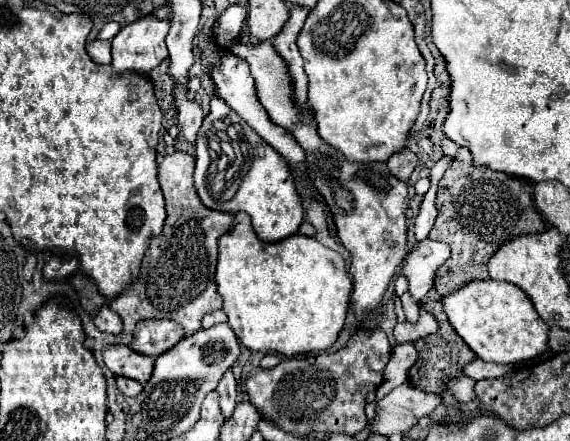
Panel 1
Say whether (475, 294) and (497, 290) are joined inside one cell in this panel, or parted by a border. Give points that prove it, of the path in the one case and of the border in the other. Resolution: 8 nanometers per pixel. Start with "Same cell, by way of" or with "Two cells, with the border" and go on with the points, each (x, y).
Same cell, by way of (486, 289)

